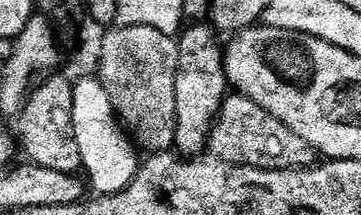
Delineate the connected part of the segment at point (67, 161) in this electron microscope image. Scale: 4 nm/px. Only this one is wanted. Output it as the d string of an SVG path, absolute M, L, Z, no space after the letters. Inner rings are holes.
M47 75L27 96L26 103L22 105L22 111L16 120L19 132L17 135L20 137L21 151L22 148L26 151L25 159L29 163L39 164L48 170L77 173L82 168L82 159L72 122L74 84L68 77L58 75Z

